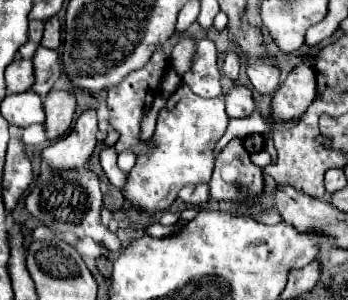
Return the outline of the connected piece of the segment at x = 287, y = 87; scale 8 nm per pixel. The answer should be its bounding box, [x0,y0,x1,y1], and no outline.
[271,65,315,119]

